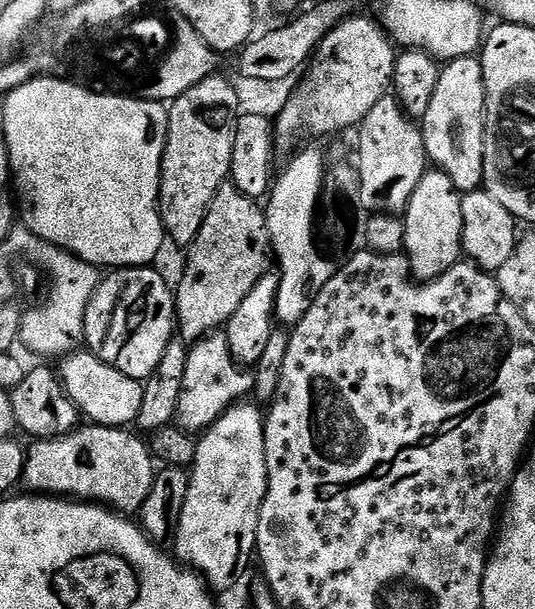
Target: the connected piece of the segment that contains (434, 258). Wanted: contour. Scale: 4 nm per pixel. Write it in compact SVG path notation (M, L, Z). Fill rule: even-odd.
M433 168L425 173L418 191L410 199L407 209L402 214L405 227L403 252L412 264L412 275L417 282L435 281L450 267L462 261L462 194L450 183L450 175L441 169Z

